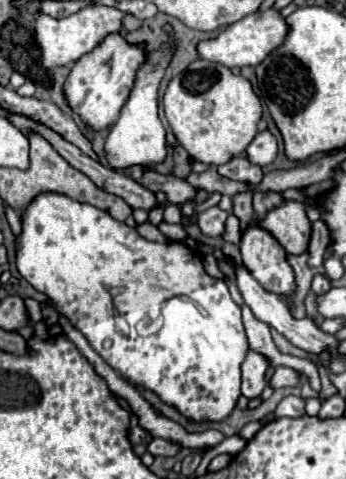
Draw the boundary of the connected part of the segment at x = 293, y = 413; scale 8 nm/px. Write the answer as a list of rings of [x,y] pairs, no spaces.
[[[285,396],[279,406],[275,408],[275,416],[289,416],[289,418],[299,418],[305,414],[305,400],[301,396]]]

